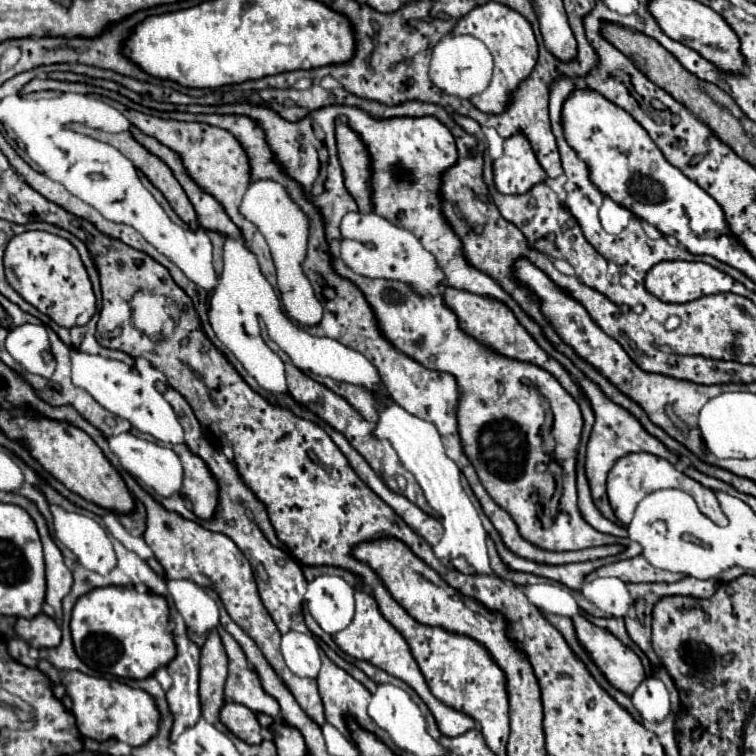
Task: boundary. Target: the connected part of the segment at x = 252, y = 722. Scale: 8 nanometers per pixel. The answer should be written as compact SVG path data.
M226 703L220 711L220 721L228 727L230 733L240 737L242 741L252 743L252 745L262 743L260 723L248 707L244 707L240 703Z

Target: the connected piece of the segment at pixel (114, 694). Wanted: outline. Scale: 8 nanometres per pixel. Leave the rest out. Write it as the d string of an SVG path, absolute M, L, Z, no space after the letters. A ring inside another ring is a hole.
M64 671L62 683L66 693L72 699L72 713L76 717L76 725L84 737L106 741L116 739L128 743L130 747L140 747L148 743L158 733L160 711L152 695L142 689L134 689L120 681L108 681L104 677L90 677L80 671Z

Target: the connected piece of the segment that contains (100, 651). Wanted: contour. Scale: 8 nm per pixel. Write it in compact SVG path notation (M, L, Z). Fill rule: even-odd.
M118 585L92 589L76 601L70 629L78 657L102 675L146 679L158 667L168 665L176 655L168 631L168 603L152 591L138 593L136 589Z

